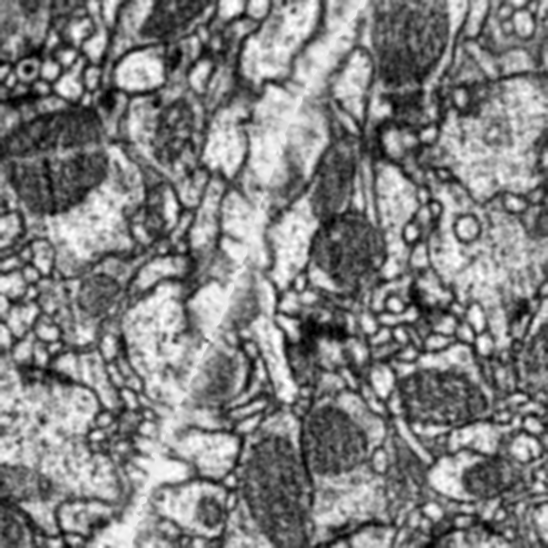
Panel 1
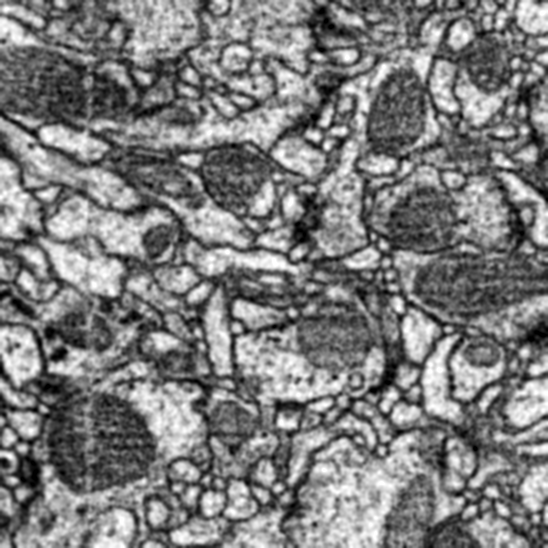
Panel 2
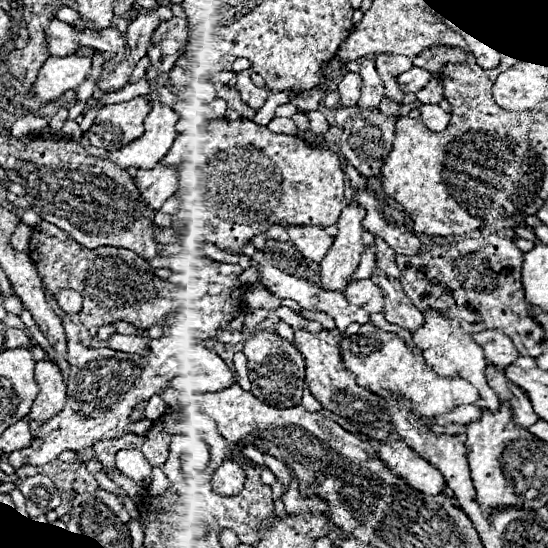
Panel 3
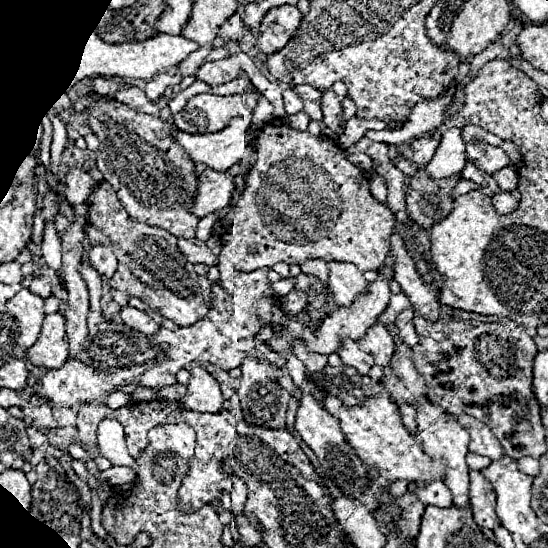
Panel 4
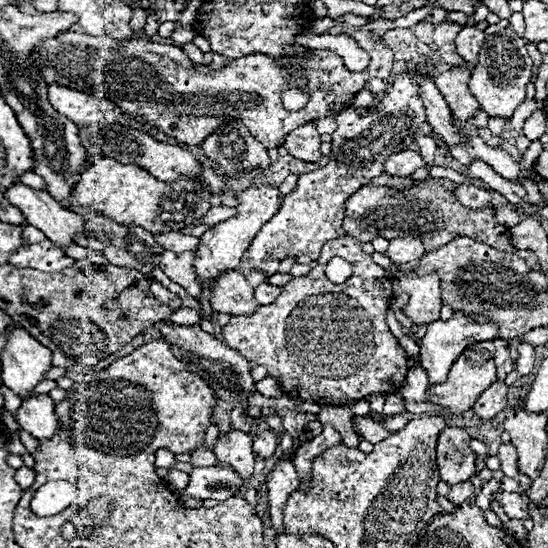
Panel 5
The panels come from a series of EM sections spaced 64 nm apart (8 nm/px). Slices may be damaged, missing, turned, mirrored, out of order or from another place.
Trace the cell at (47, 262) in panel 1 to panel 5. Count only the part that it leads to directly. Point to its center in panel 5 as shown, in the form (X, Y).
(164, 458)

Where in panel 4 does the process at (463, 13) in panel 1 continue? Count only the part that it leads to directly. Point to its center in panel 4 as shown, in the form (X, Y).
(288, 499)

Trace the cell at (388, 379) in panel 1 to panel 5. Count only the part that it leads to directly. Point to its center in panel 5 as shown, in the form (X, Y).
(404, 164)

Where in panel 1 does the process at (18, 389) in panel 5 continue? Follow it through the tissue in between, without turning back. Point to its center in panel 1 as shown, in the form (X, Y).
(142, 72)

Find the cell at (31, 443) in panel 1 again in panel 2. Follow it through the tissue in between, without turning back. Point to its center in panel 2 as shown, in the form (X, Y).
(371, 514)

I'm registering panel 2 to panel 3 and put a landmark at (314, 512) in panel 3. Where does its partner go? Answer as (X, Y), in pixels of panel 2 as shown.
(147, 60)

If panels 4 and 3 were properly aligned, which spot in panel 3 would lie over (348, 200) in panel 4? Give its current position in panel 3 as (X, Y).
(290, 168)

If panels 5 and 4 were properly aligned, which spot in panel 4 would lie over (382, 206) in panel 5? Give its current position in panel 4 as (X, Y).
(179, 298)

